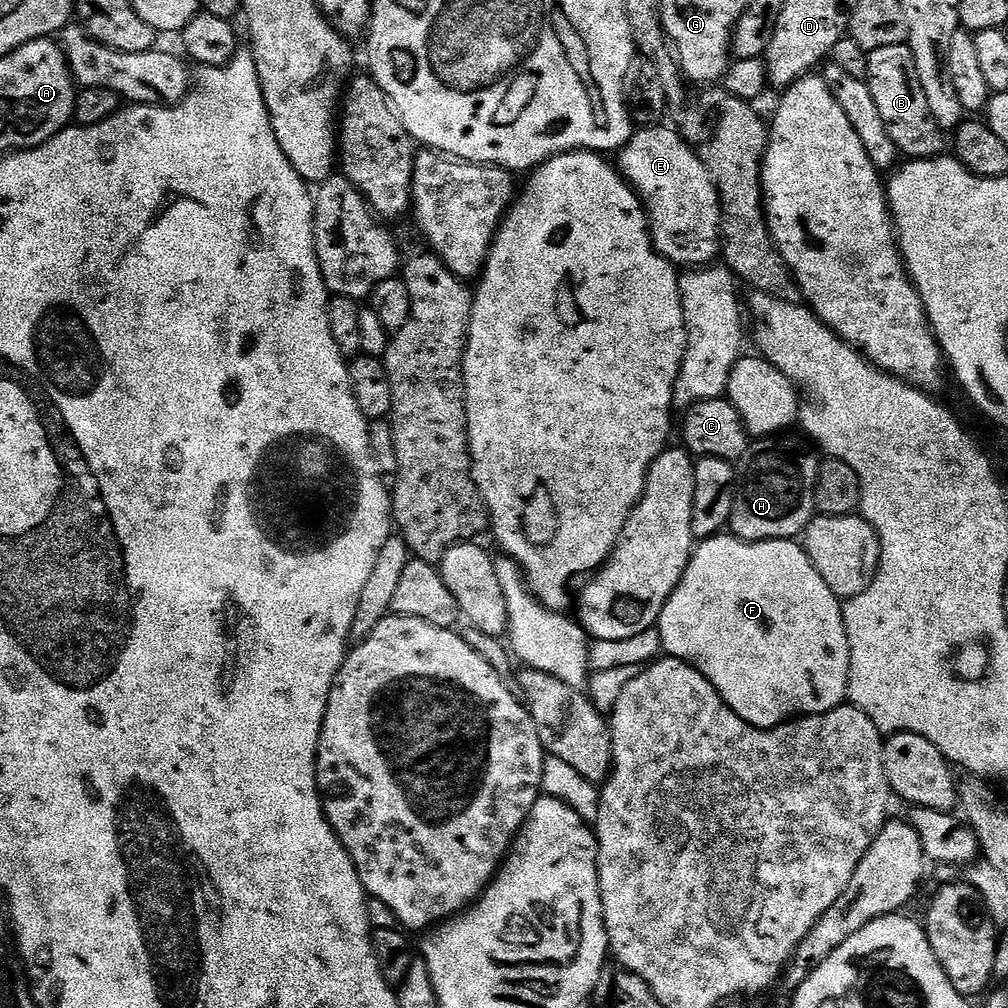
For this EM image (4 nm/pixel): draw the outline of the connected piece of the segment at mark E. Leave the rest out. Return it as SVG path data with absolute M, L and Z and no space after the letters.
M644 126L633 131L632 137L619 149L618 167L621 176L632 185L644 211L648 213L648 231L652 234L652 245L671 264L684 270L695 270L711 265L721 255L720 192L712 181L710 170L696 156L696 151L676 131L675 127Z

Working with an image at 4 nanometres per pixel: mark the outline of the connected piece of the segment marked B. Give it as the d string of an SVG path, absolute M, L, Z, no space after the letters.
M907 43L882 46L882 50L868 53L864 80L878 106L878 118L882 118L882 122L886 124L886 134L894 138L894 146L901 157L908 160L932 160L945 151L945 129L940 128L930 114L922 82L918 82L914 54Z

